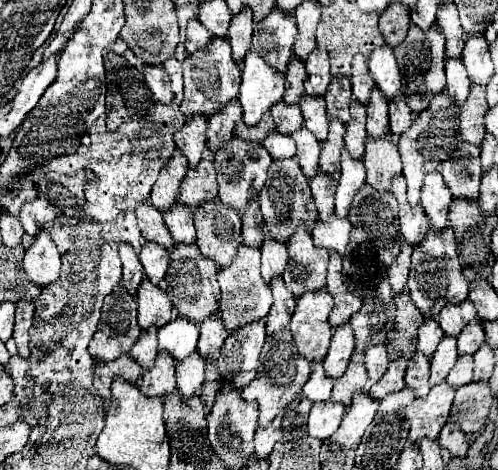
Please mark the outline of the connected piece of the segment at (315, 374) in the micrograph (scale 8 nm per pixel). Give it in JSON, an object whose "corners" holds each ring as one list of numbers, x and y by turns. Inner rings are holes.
{"corners":[[313,362,313,372,309,376,309,382,303,386,301,396,311,402,325,402,331,398,333,382,325,376,321,362]]}

